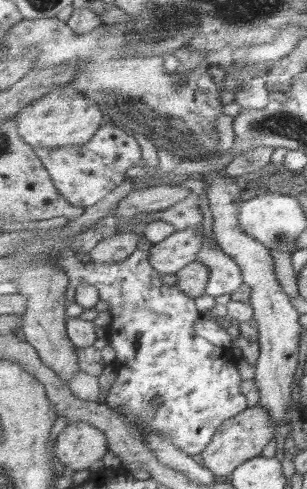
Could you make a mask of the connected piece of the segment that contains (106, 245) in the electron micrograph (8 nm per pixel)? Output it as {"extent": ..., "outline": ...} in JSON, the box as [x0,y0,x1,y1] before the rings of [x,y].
{"extent":[88,231,140,263],"outline":[[[133,231],[115,233],[88,252],[90,260],[99,263],[127,260],[140,246],[139,235]]]}

